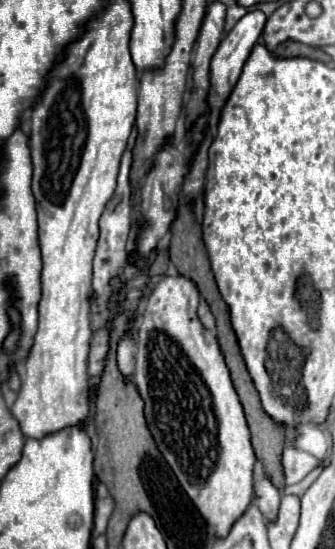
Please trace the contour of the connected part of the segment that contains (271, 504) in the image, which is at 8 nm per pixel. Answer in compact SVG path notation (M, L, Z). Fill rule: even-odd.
M264 478L264 482L256 484L256 504L260 508L260 512L264 514L264 518L268 522L276 522L278 518L278 506L280 506L280 492L272 486L272 482L268 478Z

